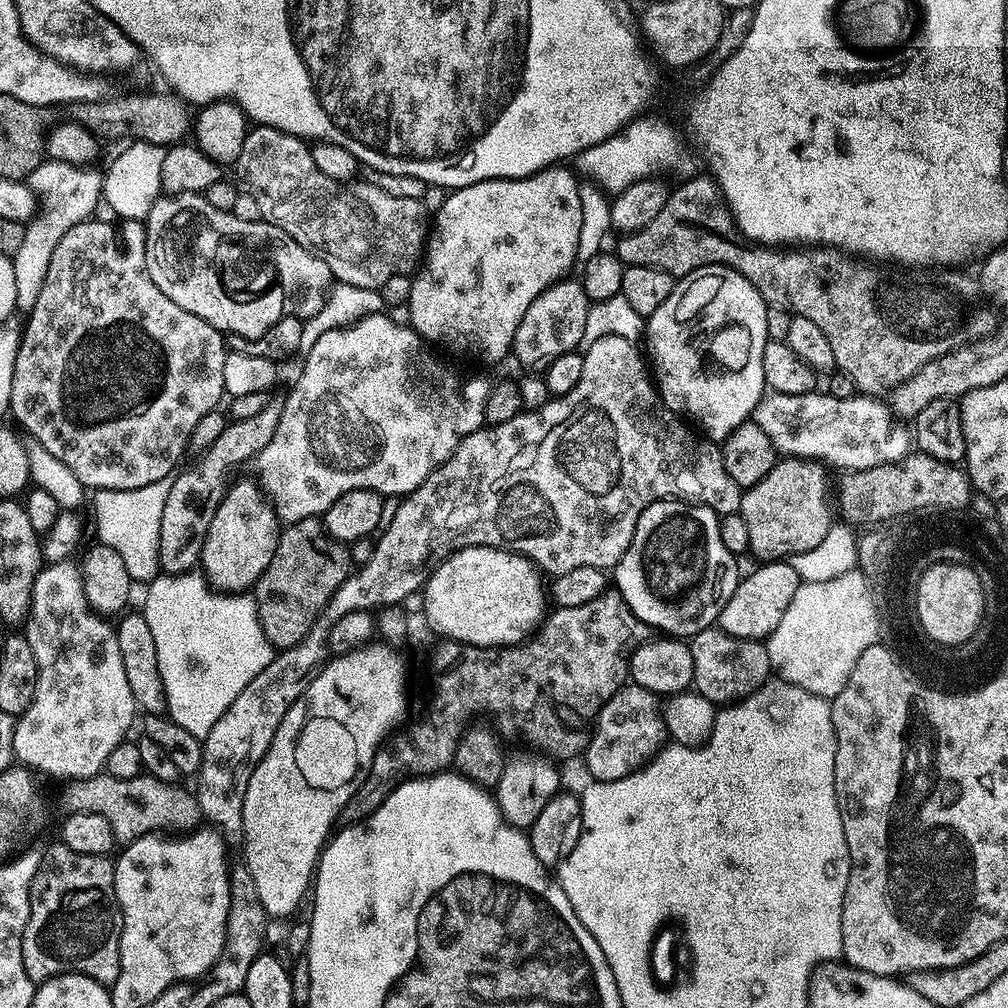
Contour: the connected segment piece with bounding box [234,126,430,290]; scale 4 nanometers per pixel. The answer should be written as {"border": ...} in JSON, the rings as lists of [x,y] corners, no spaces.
{"border":[[[253,127],[246,142],[242,142],[242,154],[238,154],[234,171],[243,191],[258,201],[260,220],[280,227],[295,242],[323,257],[339,283],[379,290],[382,282],[417,271],[430,236],[430,215],[423,208],[422,200],[394,198],[394,194],[386,194],[386,190],[378,190],[378,186],[367,182],[326,178],[326,174],[314,166],[311,147],[300,137],[277,128]]]}

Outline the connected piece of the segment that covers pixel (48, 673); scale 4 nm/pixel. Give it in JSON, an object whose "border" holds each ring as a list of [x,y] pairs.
{"border":[[[67,559],[40,569],[26,635],[38,662],[38,682],[30,710],[15,721],[15,759],[29,770],[68,780],[101,775],[110,750],[125,743],[138,709],[122,666],[116,629],[89,606],[79,563]]]}

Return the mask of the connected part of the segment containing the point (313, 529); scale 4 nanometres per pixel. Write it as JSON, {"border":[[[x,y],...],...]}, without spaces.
{"border":[[[311,516],[287,525],[278,538],[270,566],[262,570],[254,589],[256,617],[273,649],[283,650],[301,644],[330,598],[353,572],[349,545],[335,540],[324,527],[323,519]]]}

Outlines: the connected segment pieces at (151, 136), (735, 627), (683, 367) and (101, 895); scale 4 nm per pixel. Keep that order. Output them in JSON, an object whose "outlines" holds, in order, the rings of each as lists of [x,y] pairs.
{"outlines":[[[[171,91],[136,92],[133,96],[112,96],[101,98],[94,102],[78,102],[67,105],[71,123],[80,124],[86,130],[93,132],[101,141],[120,140],[128,142],[141,140],[151,144],[171,146],[179,144],[190,132],[189,105]]],[[[764,562],[752,573],[741,579],[740,585],[730,594],[730,602],[722,606],[718,627],[720,631],[734,638],[763,641],[782,622],[782,614],[786,614],[786,606],[794,599],[801,578],[794,566],[788,562]]],[[[715,264],[714,266],[702,266],[688,276],[679,277],[670,298],[666,298],[666,302],[662,302],[662,306],[658,306],[658,310],[654,310],[654,314],[647,317],[646,341],[648,340],[648,352],[652,355],[653,369],[651,368],[651,371],[654,373],[654,383],[659,391],[660,400],[671,412],[683,414],[685,417],[693,416],[705,428],[703,431],[706,433],[707,439],[713,442],[723,442],[734,429],[745,423],[758,406],[760,397],[765,395],[766,385],[762,374],[762,366],[760,365],[762,321],[765,319],[765,311],[766,305],[762,294],[741,272],[733,268],[727,268],[725,264]]],[[[55,842],[44,852],[44,857],[36,864],[36,873],[32,879],[32,885],[28,887],[30,894],[30,918],[26,922],[26,930],[22,938],[22,962],[26,966],[26,974],[33,980],[39,982],[48,980],[51,976],[61,976],[64,972],[77,972],[83,976],[88,976],[94,982],[110,986],[118,978],[120,973],[120,935],[124,919],[120,913],[120,904],[116,900],[114,890],[114,864],[108,856],[95,856],[94,854],[78,854],[78,850],[70,850],[63,842]]]]}

